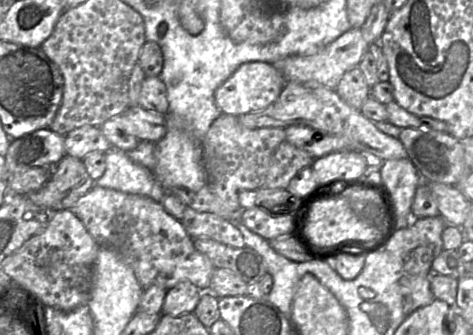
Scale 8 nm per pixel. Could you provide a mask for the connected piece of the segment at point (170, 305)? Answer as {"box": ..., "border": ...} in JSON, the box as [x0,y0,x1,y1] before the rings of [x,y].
{"box":[161,281,201,316],"border":[[[183,281],[167,290],[161,314],[180,316],[192,313],[201,297],[201,290],[189,281]]]}

